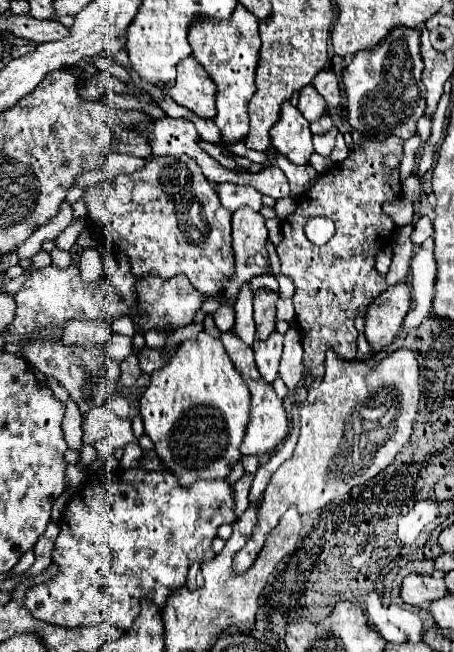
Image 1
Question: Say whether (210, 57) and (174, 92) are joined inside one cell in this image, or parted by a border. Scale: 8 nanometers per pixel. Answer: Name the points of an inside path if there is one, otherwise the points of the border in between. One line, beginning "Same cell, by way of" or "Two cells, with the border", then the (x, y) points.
Two cells, with the border (192, 56), (198, 61), (198, 64), (203, 66), (205, 71), (210, 73), (215, 85), (217, 85), (217, 116), (213, 120)

